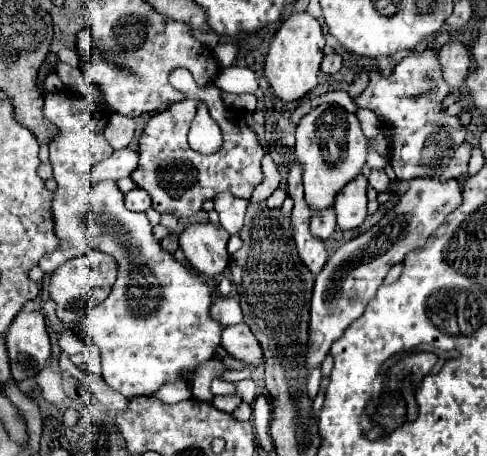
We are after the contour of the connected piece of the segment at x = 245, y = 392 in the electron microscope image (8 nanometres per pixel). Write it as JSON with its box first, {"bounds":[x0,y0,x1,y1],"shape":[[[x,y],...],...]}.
{"bounds":[236,380,256,404],"shape":[[[240,380],[240,382],[236,382],[236,390],[238,390],[238,394],[240,394],[240,398],[244,402],[248,402],[248,404],[254,402],[254,398],[256,398],[256,384],[252,380]]]}

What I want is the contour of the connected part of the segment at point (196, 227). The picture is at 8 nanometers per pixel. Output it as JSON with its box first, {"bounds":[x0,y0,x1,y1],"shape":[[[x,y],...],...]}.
{"bounds":[180,222,230,278],"shape":[[[210,222],[192,224],[180,234],[180,248],[196,272],[206,278],[216,278],[230,264],[230,254],[226,250],[228,238],[230,234],[222,226]]]}

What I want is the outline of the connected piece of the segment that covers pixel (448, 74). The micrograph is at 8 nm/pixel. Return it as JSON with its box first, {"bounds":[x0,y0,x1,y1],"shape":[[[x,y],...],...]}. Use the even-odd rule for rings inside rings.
{"bounds":[438,42,470,88],"shape":[[[460,42],[444,44],[438,52],[438,60],[442,66],[442,78],[450,88],[458,88],[464,84],[468,68],[470,68],[470,54],[468,48]]]}

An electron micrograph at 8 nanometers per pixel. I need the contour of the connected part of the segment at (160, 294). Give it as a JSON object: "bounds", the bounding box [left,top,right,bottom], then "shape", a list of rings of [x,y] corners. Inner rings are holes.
{"bounds":[38,92,224,398],"shape":[[[66,92],[46,94],[44,98],[44,116],[60,130],[60,136],[50,142],[50,164],[58,184],[52,204],[54,228],[62,244],[56,254],[44,256],[38,266],[52,274],[62,262],[86,254],[90,248],[116,258],[120,276],[114,290],[76,324],[76,331],[90,336],[100,348],[102,378],[108,386],[126,398],[148,396],[184,374],[192,376],[202,362],[212,360],[224,326],[210,316],[208,284],[162,250],[160,242],[152,238],[146,214],[130,212],[124,206],[124,194],[116,182],[96,183],[88,178],[92,167],[114,152],[104,138],[108,112],[90,98]]]}

